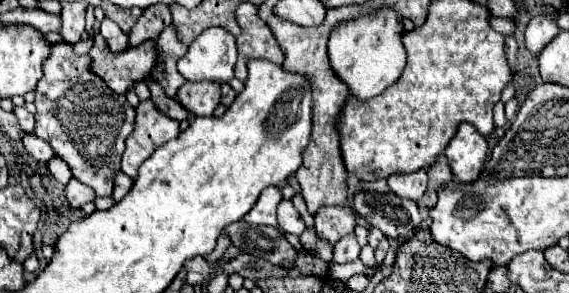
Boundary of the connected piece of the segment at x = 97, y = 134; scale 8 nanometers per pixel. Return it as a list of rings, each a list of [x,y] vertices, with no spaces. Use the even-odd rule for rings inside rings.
[[[60,41],[52,45],[50,57],[48,61],[44,61],[44,75],[34,91],[36,93],[34,133],[40,139],[48,141],[48,145],[52,145],[54,153],[70,165],[70,171],[78,181],[92,187],[96,195],[110,195],[114,187],[114,175],[120,171],[120,157],[124,153],[124,143],[134,129],[136,111],[126,103],[124,95],[112,93],[112,89],[108,89],[108,85],[104,85],[104,81],[96,73],[92,73],[90,65],[92,65],[92,57],[78,55],[70,43]]]

